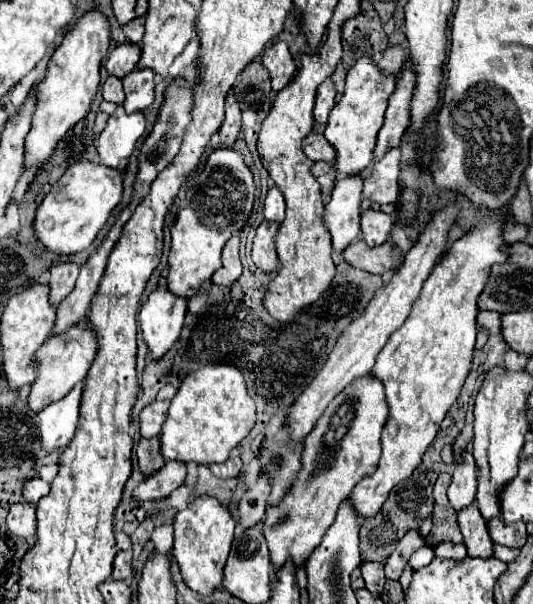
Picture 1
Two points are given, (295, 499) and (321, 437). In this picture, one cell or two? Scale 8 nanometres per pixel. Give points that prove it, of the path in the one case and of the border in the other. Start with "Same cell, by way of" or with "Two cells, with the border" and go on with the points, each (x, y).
Same cell, by way of (323, 472)

